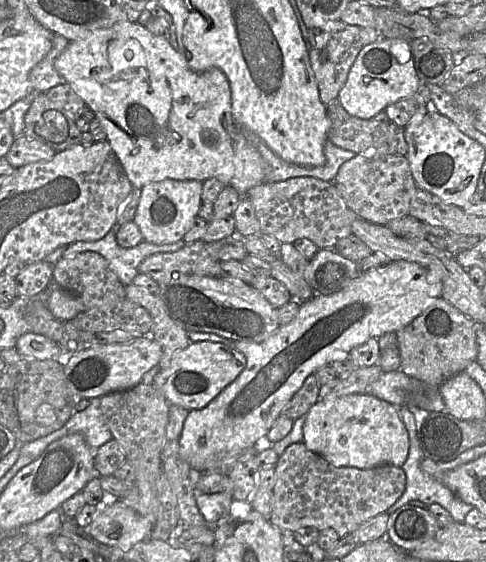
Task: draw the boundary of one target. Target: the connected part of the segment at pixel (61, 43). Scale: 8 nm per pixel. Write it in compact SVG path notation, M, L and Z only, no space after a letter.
M53 34L51 49L30 73L30 83L33 91L46 93L54 86L66 82L56 71L54 62L68 46L69 42L64 36Z

